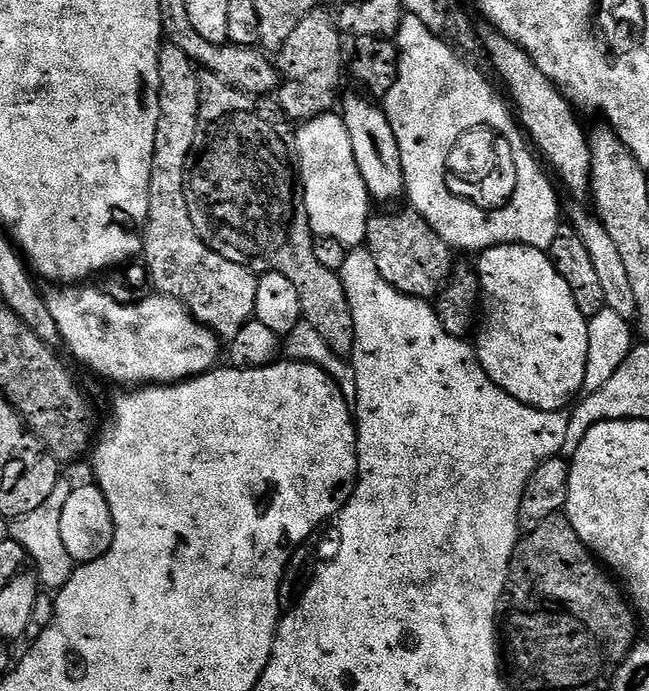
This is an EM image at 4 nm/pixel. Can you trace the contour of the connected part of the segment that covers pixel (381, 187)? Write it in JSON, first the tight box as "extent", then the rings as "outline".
{"extent":[342,95,405,201],"outline":[[[359,95],[343,97],[342,115],[346,130],[350,134],[350,146],[354,146],[354,162],[358,162],[362,182],[366,182],[366,190],[373,201],[401,199],[405,195],[405,188],[398,138],[394,138],[394,130],[390,130],[390,122],[383,107],[373,102],[367,95]]]}

